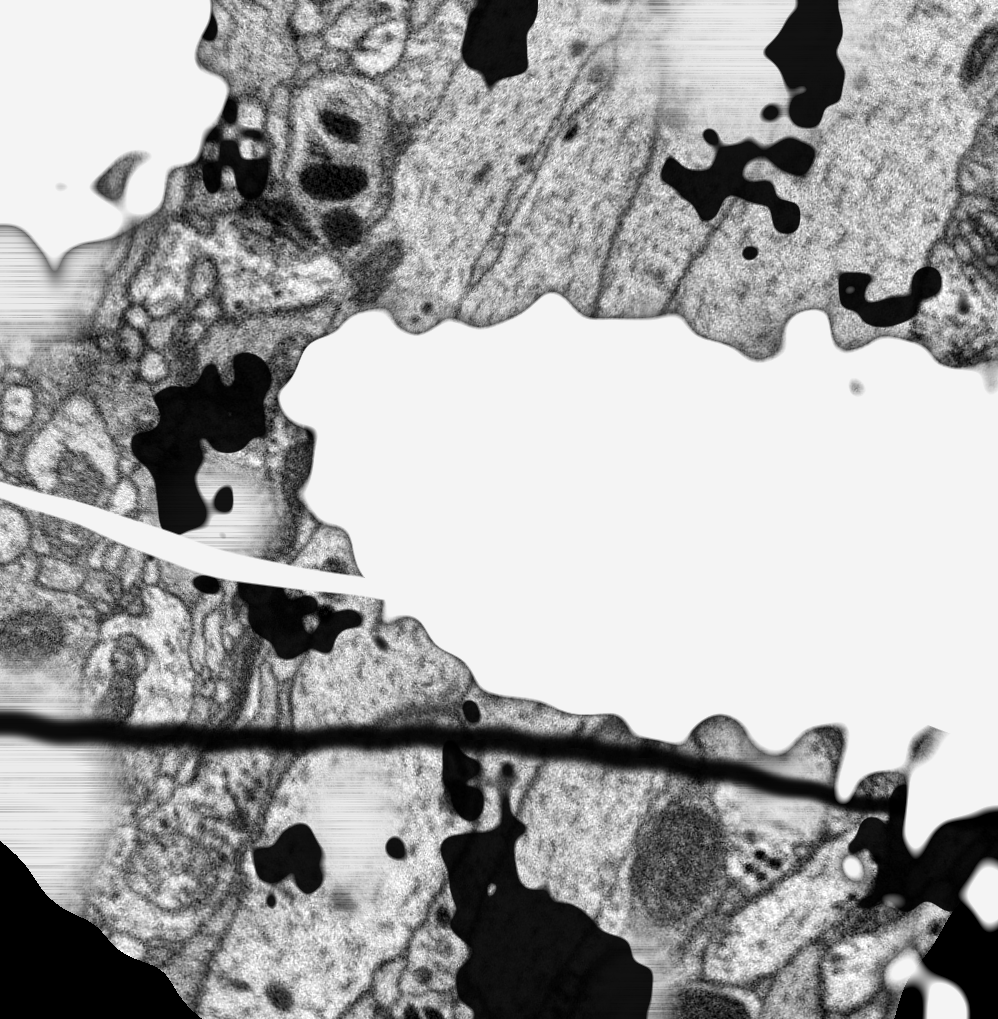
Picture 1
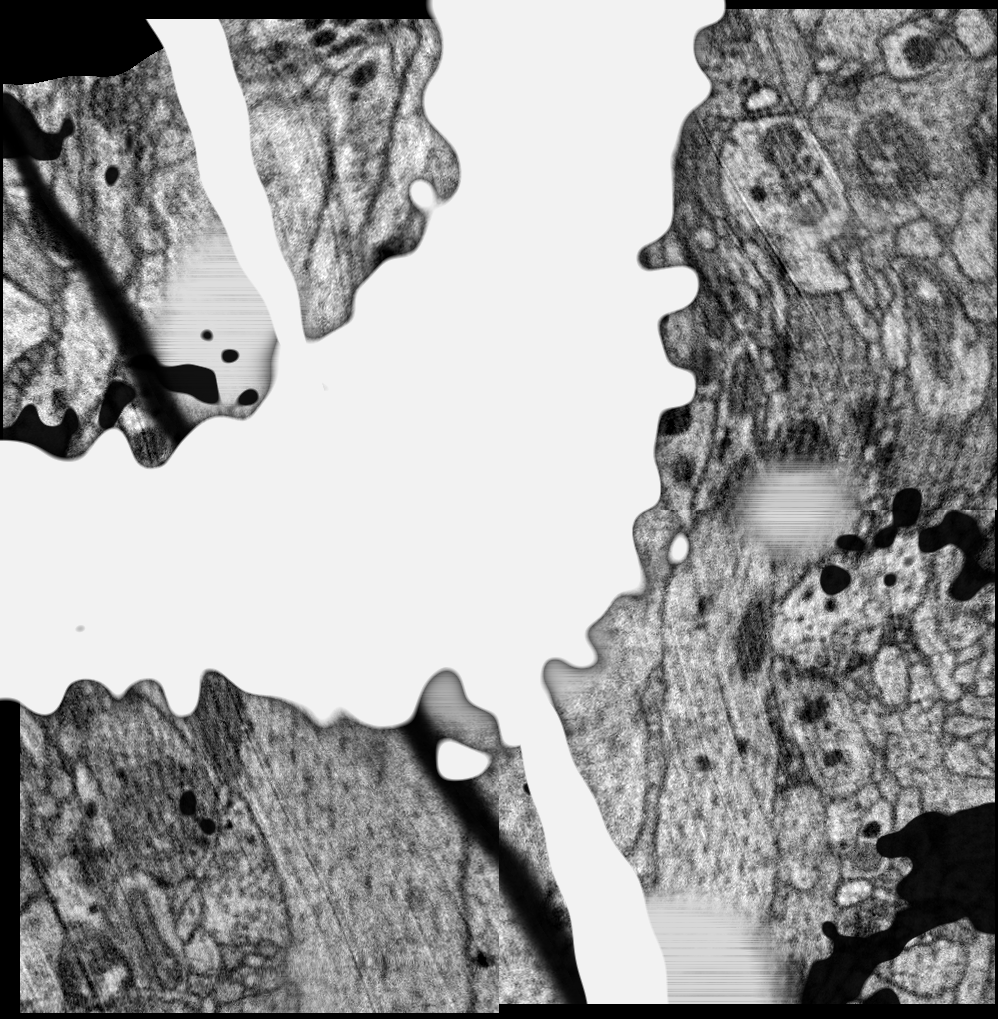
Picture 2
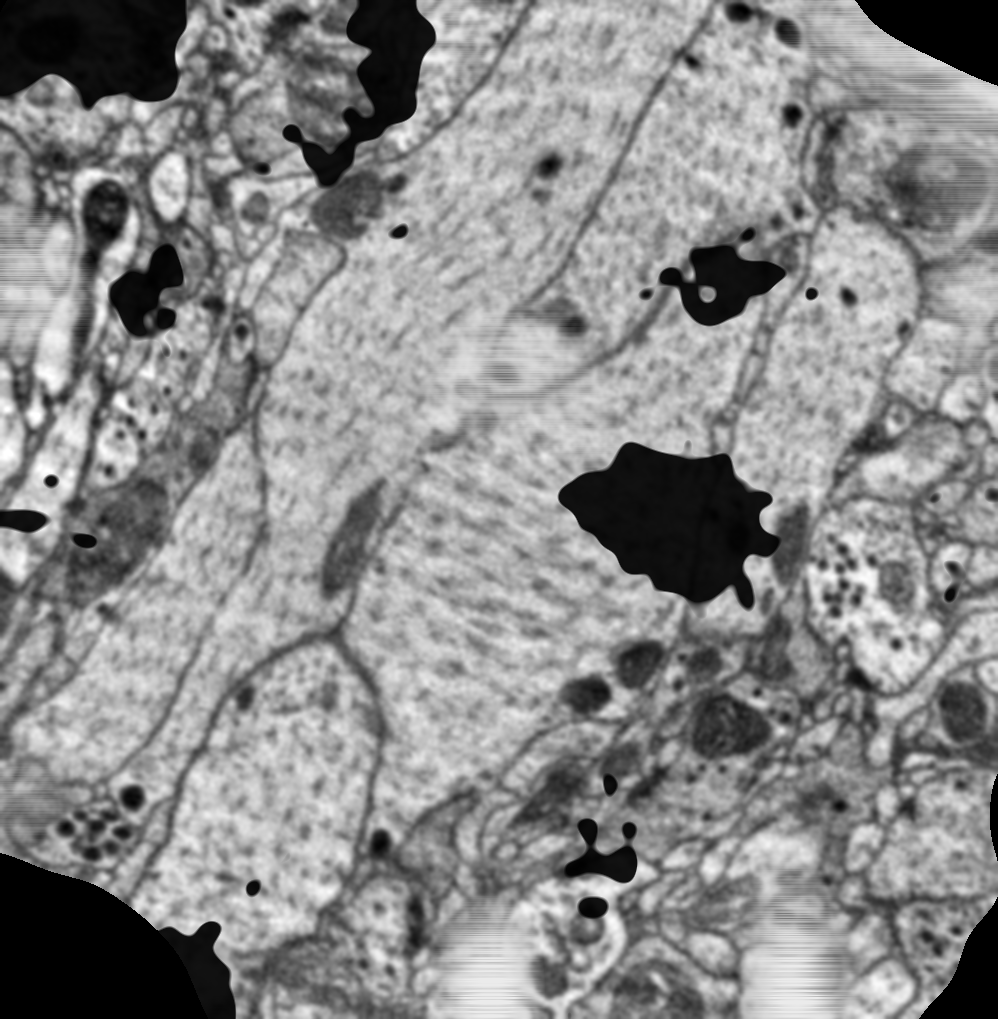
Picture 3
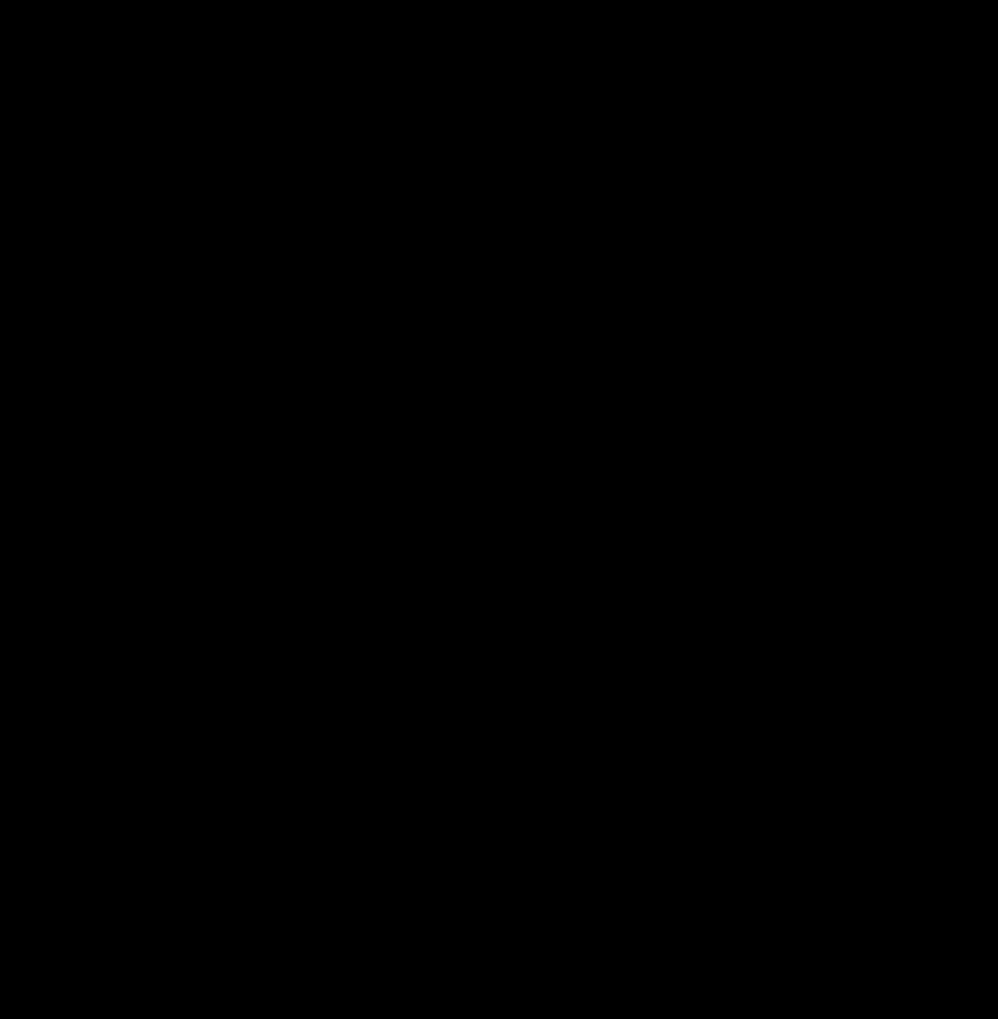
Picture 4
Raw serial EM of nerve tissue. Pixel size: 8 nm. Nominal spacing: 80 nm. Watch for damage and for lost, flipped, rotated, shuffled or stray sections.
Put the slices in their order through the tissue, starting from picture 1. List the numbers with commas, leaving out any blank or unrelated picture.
1, 2, 3

